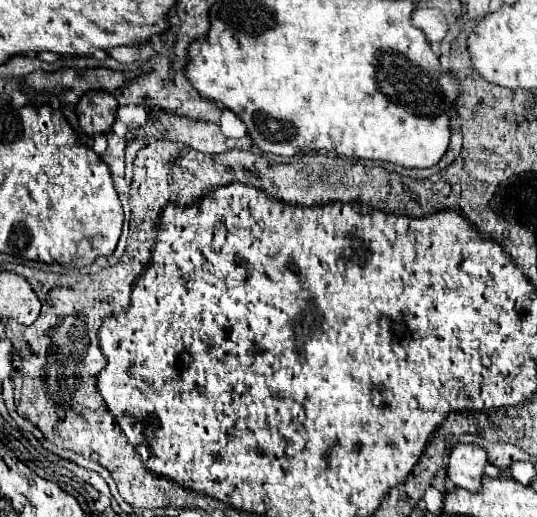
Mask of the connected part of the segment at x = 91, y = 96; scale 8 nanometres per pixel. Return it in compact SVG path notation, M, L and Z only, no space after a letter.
M101 90L87 92L85 96L81 96L81 100L77 102L77 108L75 108L81 130L87 136L109 132L109 128L115 120L117 106L119 104L117 104L115 96L109 92L101 92Z

